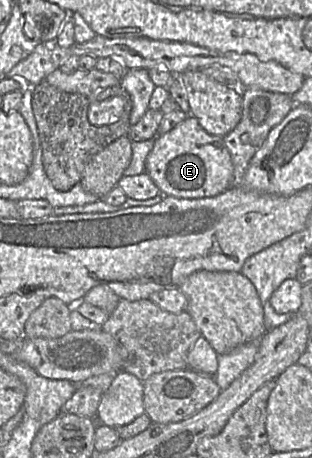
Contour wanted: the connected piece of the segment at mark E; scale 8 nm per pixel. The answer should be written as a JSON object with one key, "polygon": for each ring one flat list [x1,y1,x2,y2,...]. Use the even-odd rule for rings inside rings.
{"polygon":[[187,115,173,129,154,138,145,171,160,189,160,194,177,198,213,197,234,183,233,162,223,137,207,133,192,115]]}

